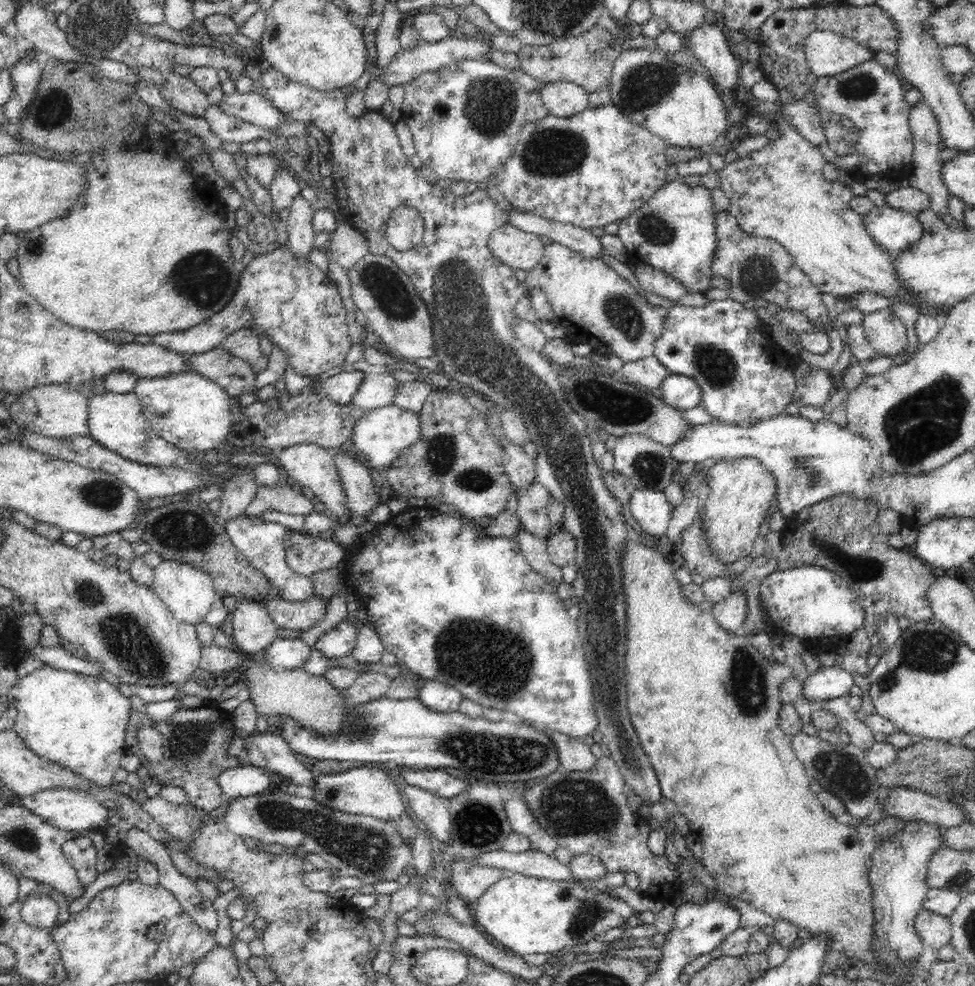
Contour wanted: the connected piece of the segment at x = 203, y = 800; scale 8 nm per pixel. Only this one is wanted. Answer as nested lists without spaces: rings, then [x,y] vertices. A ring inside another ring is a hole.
[[[213,705],[192,707],[191,709],[178,708],[167,721],[159,724],[156,728],[166,738],[166,749],[164,750],[162,762],[158,762],[158,764],[153,764],[153,762],[149,764],[142,757],[151,777],[156,776],[159,782],[164,785],[180,786],[180,790],[184,790],[184,794],[187,794],[190,804],[198,807],[203,813],[214,813],[214,810],[219,810],[223,806],[223,802],[220,799],[223,792],[218,784],[218,777],[224,770],[238,767],[237,757],[227,753],[227,746],[231,741],[231,736],[234,736],[235,733],[233,713],[219,710]]]

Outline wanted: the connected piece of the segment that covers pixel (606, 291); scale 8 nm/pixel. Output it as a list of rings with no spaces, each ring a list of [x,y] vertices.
[[[552,244],[546,246],[542,260],[534,269],[527,271],[523,281],[529,292],[533,288],[541,288],[544,291],[558,324],[565,324],[570,330],[578,330],[586,340],[594,344],[606,345],[611,355],[618,356],[625,363],[636,362],[653,355],[668,308],[647,303],[646,299],[639,295],[626,279],[606,265],[602,258],[585,257],[568,249],[568,246]]]

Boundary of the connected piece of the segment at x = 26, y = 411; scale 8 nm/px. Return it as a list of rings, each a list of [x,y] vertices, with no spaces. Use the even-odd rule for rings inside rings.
[[[70,385],[36,386],[24,390],[8,407],[9,418],[28,432],[50,438],[74,438],[89,434],[89,398]]]

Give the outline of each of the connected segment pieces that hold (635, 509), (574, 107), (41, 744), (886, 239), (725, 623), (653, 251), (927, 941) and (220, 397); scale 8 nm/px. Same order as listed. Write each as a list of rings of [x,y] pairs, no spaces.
[[[635,489],[628,509],[645,534],[661,539],[667,531],[673,506],[667,501],[663,491]]]
[[[573,82],[542,83],[539,94],[548,115],[567,118],[589,108],[589,93]]]
[[[49,665],[35,669],[18,679],[7,692],[8,702],[16,708],[18,715],[13,732],[36,756],[87,778],[95,786],[113,786],[116,783],[114,774],[126,754],[126,727],[132,710],[130,699],[121,693],[121,688],[119,683],[107,675],[88,676],[56,670]]]
[[[888,205],[875,206],[863,215],[863,221],[874,243],[882,246],[892,257],[910,250],[924,234],[916,214]]]
[[[735,591],[721,602],[716,603],[710,613],[722,629],[736,633],[747,618],[747,604],[748,596],[746,593]]]
[[[679,177],[664,183],[646,204],[621,218],[617,236],[627,249],[624,263],[631,269],[642,261],[680,281],[689,293],[705,294],[711,288],[711,264],[718,246],[710,191],[704,185],[690,187]]]
[[[922,908],[914,920],[914,928],[926,949],[937,951],[951,942],[952,923],[949,917]]]
[[[194,371],[139,378],[133,392],[152,428],[164,440],[182,450],[212,450],[227,439],[231,419],[230,396],[212,379]]]

